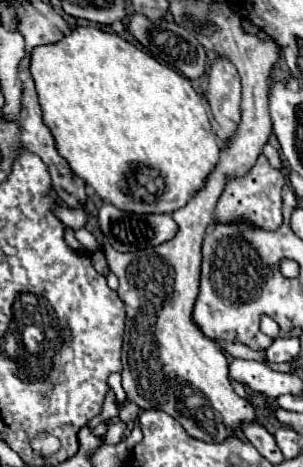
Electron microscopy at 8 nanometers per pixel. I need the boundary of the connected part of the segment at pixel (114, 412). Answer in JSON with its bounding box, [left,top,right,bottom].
[91,389,119,427]

